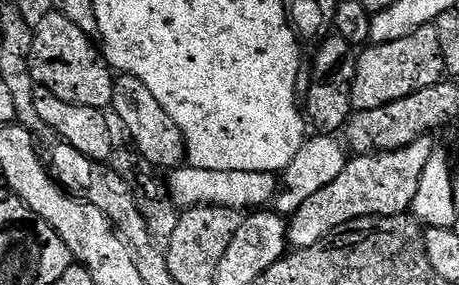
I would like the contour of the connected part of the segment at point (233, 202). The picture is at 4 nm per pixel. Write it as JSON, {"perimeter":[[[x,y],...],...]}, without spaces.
{"perimeter":[[[184,164],[169,174],[169,193],[172,202],[180,208],[192,206],[220,206],[240,212],[255,212],[274,203],[281,182],[269,172],[245,172],[244,170],[206,170]]]}

